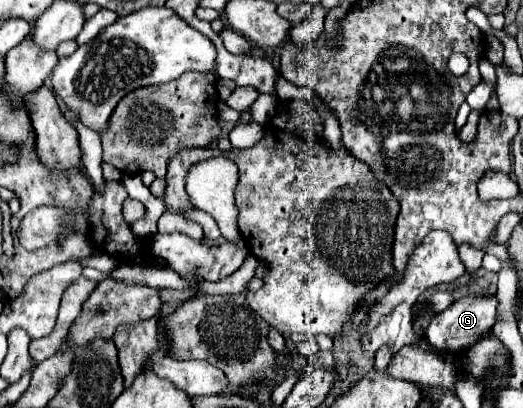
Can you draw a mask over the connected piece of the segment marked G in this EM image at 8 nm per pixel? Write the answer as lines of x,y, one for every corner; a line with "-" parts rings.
470,294
470,296
462,296
458,300
454,300
454,304
450,308
446,308
442,314
438,314
428,330
426,330
426,340
440,348
440,350
448,350
448,352
462,352
466,348
470,348
472,344
476,344
478,340
482,340
488,332
492,332
494,324
498,322
498,296
478,296
478,294

